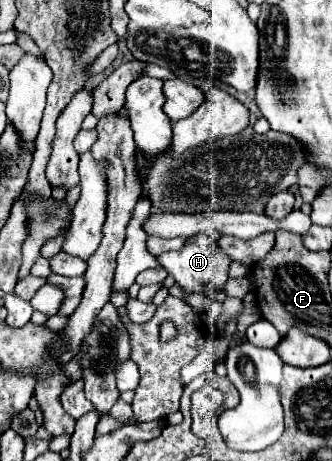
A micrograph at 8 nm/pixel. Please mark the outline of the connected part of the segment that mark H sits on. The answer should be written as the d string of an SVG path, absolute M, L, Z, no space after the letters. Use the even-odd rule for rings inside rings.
M198 233L198 235L188 237L186 239L186 245L182 249L162 253L158 257L158 261L176 279L176 283L182 289L188 289L192 293L202 293L206 283L216 283L222 289L226 285L226 281L228 281L228 265L230 265L230 259L228 259L226 253L222 253L222 249L218 247L218 243L214 243L214 241L210 241L206 237L206 233Z

